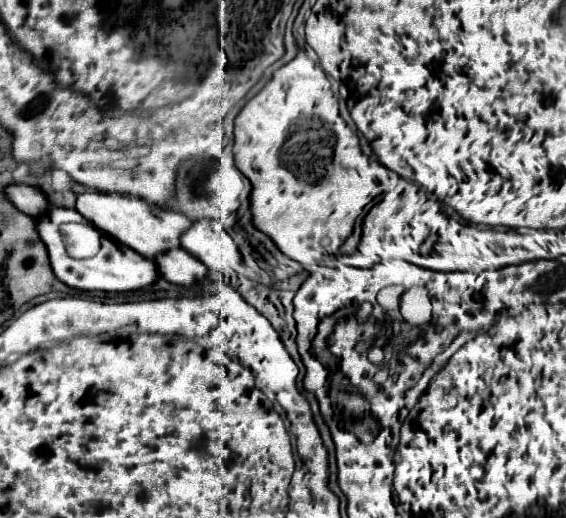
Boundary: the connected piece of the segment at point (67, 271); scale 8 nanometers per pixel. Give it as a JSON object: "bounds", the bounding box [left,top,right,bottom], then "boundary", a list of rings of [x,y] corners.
{"bounds":[37,207,159,291],"boundary":[[[51,207],[47,217],[43,217],[43,221],[37,221],[39,235],[45,241],[45,247],[49,251],[49,261],[51,261],[53,273],[65,285],[75,287],[75,289],[83,289],[83,291],[135,291],[135,289],[147,287],[159,279],[155,263],[151,259],[139,257],[139,253],[135,253],[133,249],[127,249],[125,245],[119,245],[109,235],[101,235],[101,249],[95,257],[81,259],[81,261],[69,257],[67,247],[65,247],[65,237],[61,235],[59,225],[71,223],[71,221],[73,223],[87,223],[87,221],[83,221],[83,215],[79,215],[75,209],[59,209],[59,207]]]}

